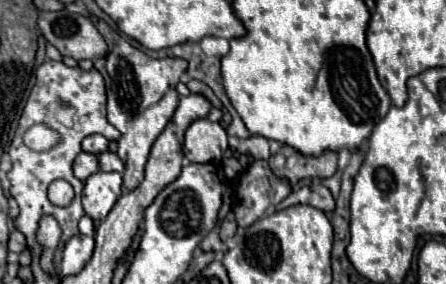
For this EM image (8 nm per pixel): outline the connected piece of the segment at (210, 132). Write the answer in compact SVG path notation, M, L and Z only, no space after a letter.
M198 119L188 127L184 139L184 155L190 163L222 161L226 149L228 149L228 137L220 123Z

